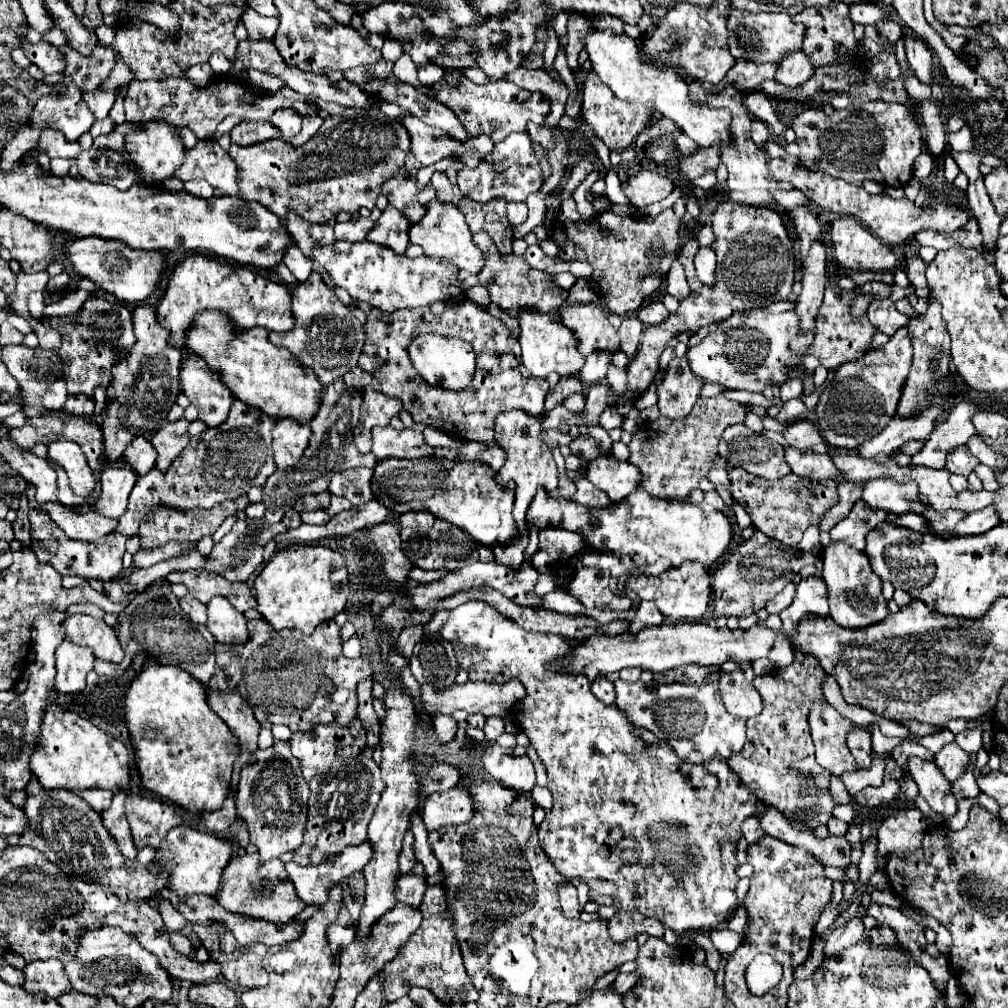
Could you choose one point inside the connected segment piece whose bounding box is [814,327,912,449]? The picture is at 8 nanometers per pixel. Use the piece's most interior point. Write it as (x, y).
(861, 400)

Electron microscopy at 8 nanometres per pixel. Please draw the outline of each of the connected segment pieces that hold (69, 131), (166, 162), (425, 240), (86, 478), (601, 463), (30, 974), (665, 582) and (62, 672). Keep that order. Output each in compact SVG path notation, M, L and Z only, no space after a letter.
M70 83L64 93L40 97L30 117L32 125L58 129L68 135L68 141L78 141L82 133L90 131L94 121L94 113L86 109L82 91L74 83Z
M150 121L150 123L144 123L142 129L130 131L126 135L126 151L130 153L132 161L138 165L140 179L154 185L162 179L174 175L178 165L182 165L186 147L182 143L182 137L176 133L176 129L172 125L168 125L164 121Z
M434 197L430 203L426 203L426 215L410 225L410 241L418 243L426 255L440 257L446 261L452 261L458 265L460 279L466 279L470 275L476 275L484 267L484 255L482 251L472 243L472 233L468 231L468 225L464 223L462 211L458 211L452 203L444 203L438 197Z
M54 441L48 445L48 457L66 469L70 477L70 487L80 497L90 497L96 489L96 473L88 467L86 455L82 453L80 445L74 441Z
M598 457L588 465L588 479L610 495L614 503L624 501L630 493L638 491L640 473L628 461L616 461L610 457Z
M56 959L34 961L24 967L24 983L22 987L28 993L46 993L48 997L58 999L62 993L70 991L72 985L64 973L64 965Z
M682 563L680 567L674 567L658 577L650 575L636 575L630 579L634 593L640 599L652 599L666 621L680 623L680 621L702 621L708 613L710 603L710 571L702 567L700 563Z
M64 641L56 653L56 689L66 695L80 693L86 687L86 673L94 667L94 661L96 657L90 647Z

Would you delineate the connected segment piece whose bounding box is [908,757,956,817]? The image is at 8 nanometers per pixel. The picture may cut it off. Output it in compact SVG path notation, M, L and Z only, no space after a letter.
M920 757L908 759L908 773L916 781L920 795L928 801L928 805L942 813L944 817L952 817L956 813L956 799L950 791L950 781L938 773L932 761L924 761Z

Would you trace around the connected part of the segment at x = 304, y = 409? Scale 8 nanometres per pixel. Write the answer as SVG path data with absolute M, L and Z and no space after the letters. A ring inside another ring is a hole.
M206 311L194 319L186 345L190 351L204 357L210 369L222 375L224 385L234 393L234 397L270 417L288 417L298 423L308 423L312 417L316 417L322 405L324 385L318 381L318 377L314 377L314 373L308 369L302 369L288 349L270 343L268 331L262 327L236 333L226 315L220 311Z

